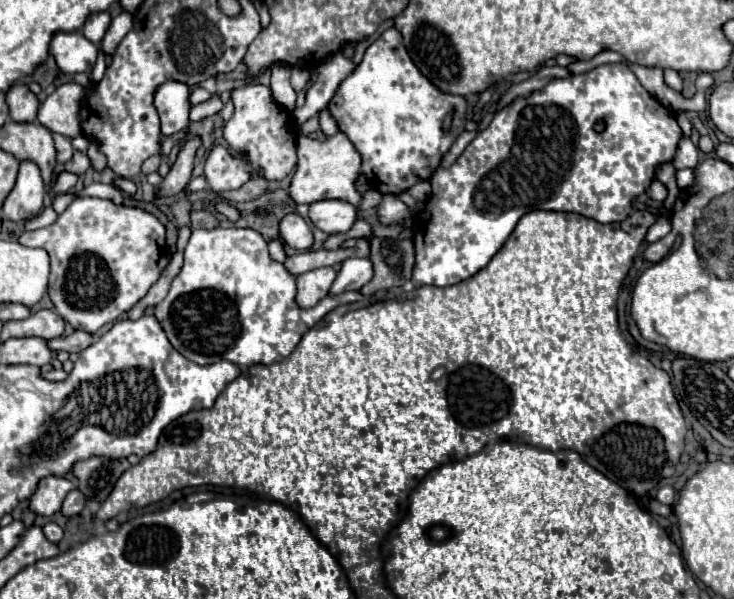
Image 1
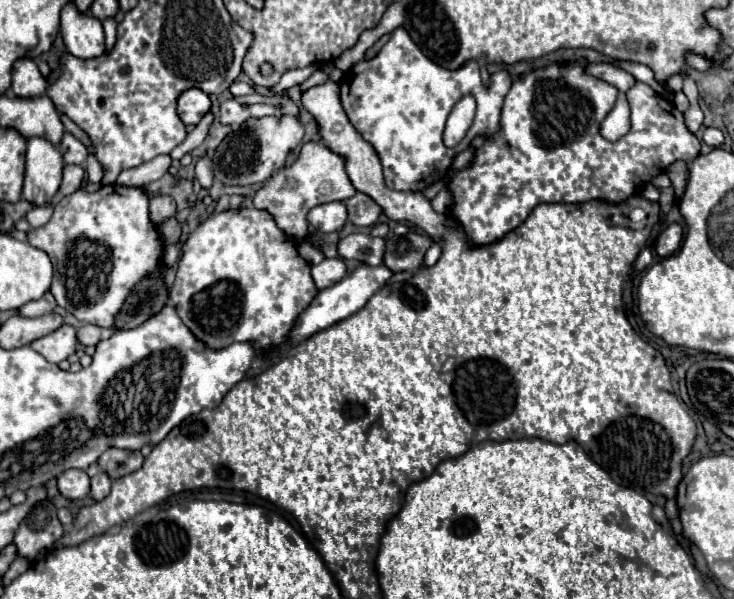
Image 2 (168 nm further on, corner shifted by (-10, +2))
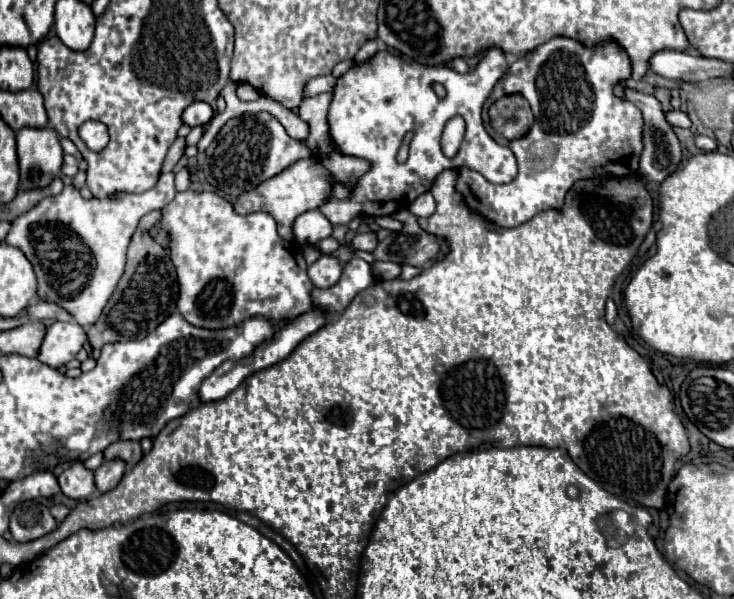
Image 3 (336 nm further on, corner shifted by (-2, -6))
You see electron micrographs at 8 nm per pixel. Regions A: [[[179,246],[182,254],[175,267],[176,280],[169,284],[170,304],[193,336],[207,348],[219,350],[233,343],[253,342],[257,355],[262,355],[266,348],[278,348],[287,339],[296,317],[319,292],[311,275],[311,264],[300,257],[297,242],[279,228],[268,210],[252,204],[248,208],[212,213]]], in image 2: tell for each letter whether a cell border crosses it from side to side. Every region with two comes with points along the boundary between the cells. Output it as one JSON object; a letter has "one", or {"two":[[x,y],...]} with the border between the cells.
{"A":"one"}

